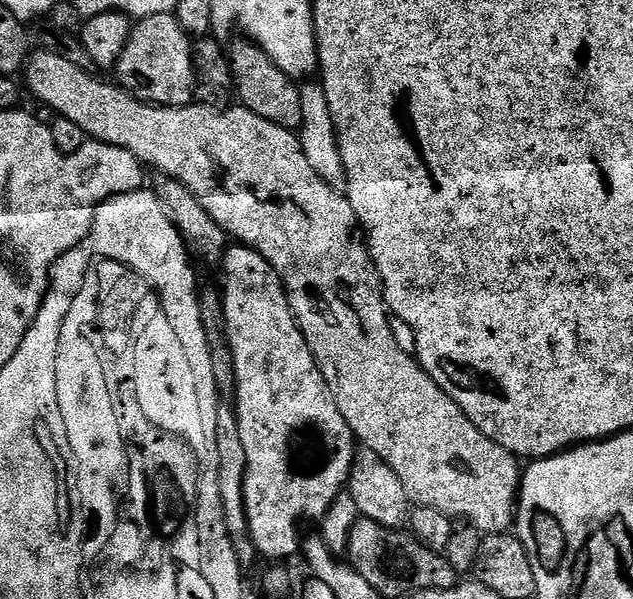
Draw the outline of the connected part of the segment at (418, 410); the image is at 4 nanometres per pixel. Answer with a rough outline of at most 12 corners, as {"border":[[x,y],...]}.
{"border":[[24,85],[270,261],[411,502],[505,534],[519,458],[402,350],[349,199],[245,107]]}

